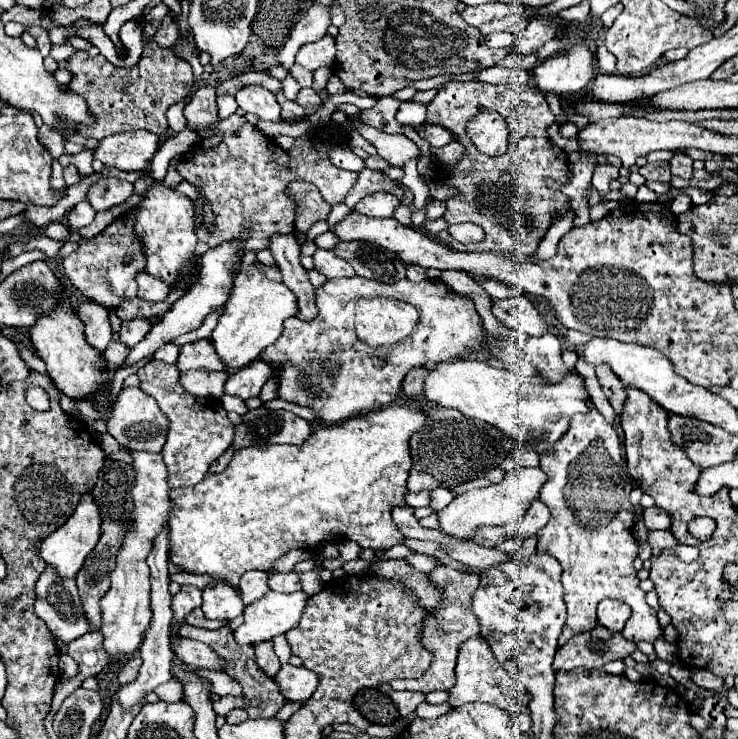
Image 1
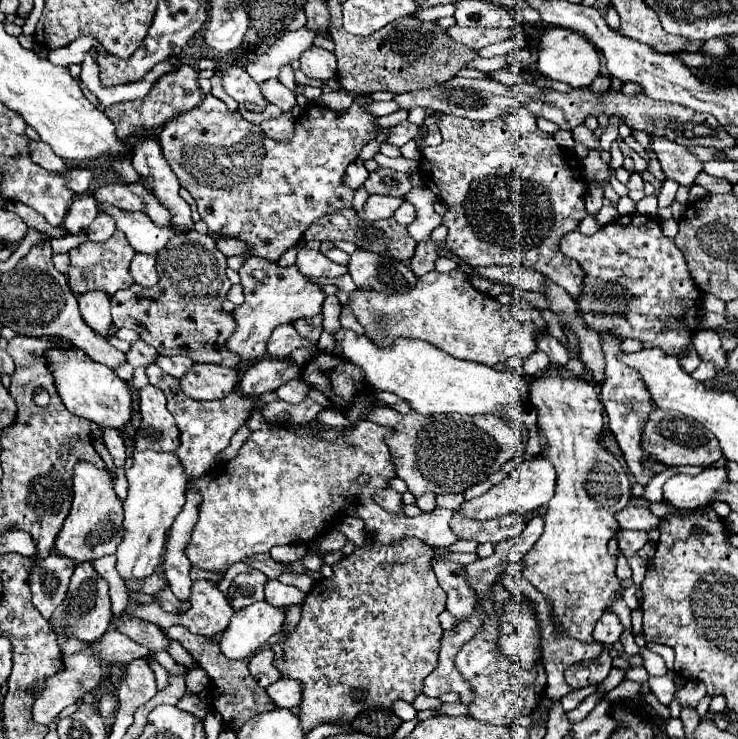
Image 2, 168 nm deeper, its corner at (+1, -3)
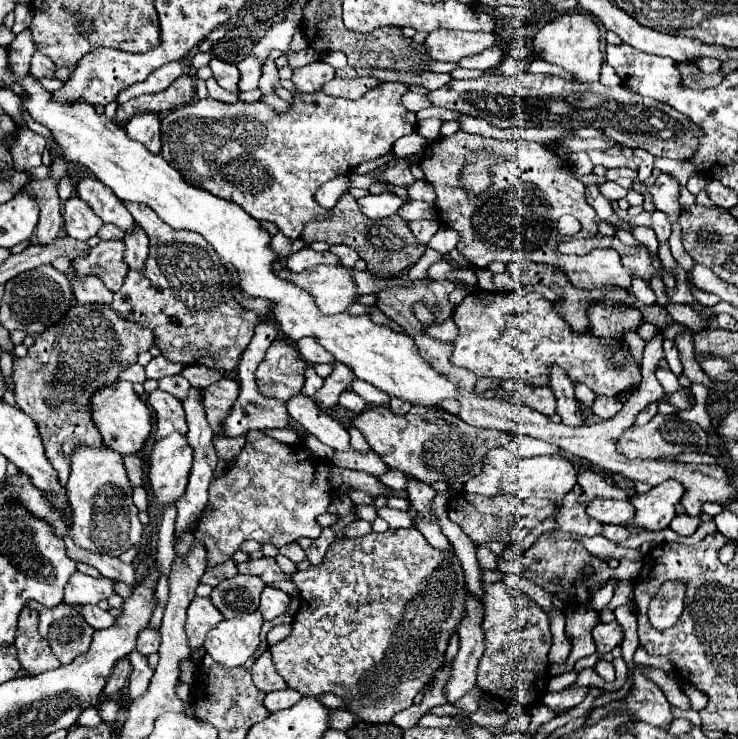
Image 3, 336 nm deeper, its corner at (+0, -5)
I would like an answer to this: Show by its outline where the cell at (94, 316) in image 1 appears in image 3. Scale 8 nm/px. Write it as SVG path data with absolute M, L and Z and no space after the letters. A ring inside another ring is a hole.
M88 277L86 281L78 281L74 279L74 297L78 301L78 305L110 305L112 301L112 293L106 289L106 285L102 285L102 281L98 281L96 277Z

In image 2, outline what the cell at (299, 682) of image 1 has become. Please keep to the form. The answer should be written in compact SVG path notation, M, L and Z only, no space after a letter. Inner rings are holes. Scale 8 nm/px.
M281 677L279 681L275 681L267 689L267 695L271 697L271 701L277 707L293 709L293 707L297 707L301 703L301 683L299 681L293 681L293 679Z

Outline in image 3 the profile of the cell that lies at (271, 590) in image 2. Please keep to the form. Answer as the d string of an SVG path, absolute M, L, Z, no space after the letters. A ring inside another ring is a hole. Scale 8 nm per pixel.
M266 587L262 591L262 601L260 601L260 613L266 621L282 615L290 605L290 595L280 591L280 589L274 589L274 587Z

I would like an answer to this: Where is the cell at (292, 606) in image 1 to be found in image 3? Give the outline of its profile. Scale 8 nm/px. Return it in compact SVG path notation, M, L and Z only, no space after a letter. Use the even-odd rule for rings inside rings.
M260 611L220 621L204 641L206 653L226 667L244 665L260 645L262 621Z

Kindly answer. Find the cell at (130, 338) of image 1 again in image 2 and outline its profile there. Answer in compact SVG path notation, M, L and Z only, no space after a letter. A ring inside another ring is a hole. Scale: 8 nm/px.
M135 341L131 343L131 351L127 353L127 361L131 367L149 367L157 361L159 353L153 351L153 347L149 347L145 341Z

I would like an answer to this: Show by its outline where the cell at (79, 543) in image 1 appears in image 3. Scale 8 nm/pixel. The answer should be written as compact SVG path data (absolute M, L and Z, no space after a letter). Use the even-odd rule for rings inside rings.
M78 447L70 463L70 479L66 485L68 503L72 507L68 535L72 541L92 553L108 553L120 557L130 547L142 541L144 525L138 519L138 509L132 503L132 485L122 465L122 455L110 447Z

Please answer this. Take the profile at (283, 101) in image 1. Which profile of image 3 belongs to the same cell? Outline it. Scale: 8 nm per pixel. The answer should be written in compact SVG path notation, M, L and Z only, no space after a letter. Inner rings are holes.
M272 50L269 54L268 60L264 63L264 73L262 73L262 79L260 79L260 91L262 91L262 95L274 93L274 89L276 89L278 83L280 83L278 69L276 69L274 60L276 59L276 56L281 56L282 54L281 51Z

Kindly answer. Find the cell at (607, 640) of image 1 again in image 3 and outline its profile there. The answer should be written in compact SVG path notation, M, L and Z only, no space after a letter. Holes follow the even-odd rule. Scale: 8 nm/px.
M570 685L570 687L562 689L562 691L546 693L546 697L544 697L544 701L542 701L542 703L544 703L546 707L554 709L556 713L562 713L562 711L572 709L572 707L576 707L578 703L582 703L582 701L584 701L584 697L588 695L588 691L590 691L590 687Z

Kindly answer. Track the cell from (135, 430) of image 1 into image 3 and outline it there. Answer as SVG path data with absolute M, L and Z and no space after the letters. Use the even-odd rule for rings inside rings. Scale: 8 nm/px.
M156 389L150 393L148 403L156 413L156 441L168 437L174 431L178 431L182 435L188 433L182 403L174 395Z

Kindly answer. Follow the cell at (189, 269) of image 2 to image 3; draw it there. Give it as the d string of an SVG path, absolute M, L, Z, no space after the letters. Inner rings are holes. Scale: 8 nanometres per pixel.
M124 205L150 237L150 257L144 273L128 273L122 289L114 293L112 309L124 321L152 329L156 347L168 361L198 363L232 373L254 335L258 317L244 311L234 299L226 265L202 235L188 229L170 229L148 205Z

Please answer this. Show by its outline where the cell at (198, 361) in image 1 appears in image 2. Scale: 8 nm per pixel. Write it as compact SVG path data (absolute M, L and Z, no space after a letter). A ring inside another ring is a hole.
M195 363L195 367L181 377L183 393L195 401L223 399L235 391L237 383L239 375L235 369L213 363Z

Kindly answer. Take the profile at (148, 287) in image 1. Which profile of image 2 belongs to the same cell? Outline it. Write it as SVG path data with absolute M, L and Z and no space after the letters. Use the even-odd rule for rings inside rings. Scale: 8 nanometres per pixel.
M135 253L135 257L131 259L131 275L143 287L157 285L159 277L157 277L157 271L155 271L155 257Z

